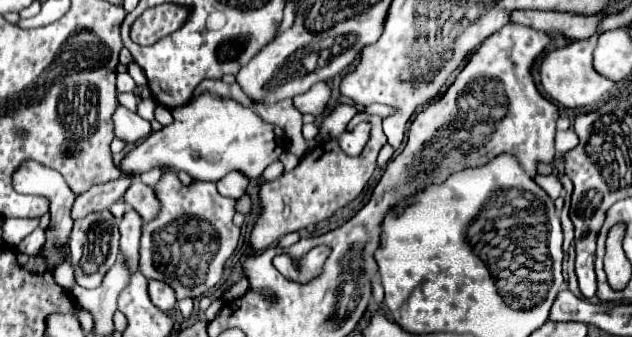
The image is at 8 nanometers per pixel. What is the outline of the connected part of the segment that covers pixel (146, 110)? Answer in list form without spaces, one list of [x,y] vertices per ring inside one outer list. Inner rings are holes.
[[[146,97],[146,99],[140,99],[138,101],[138,115],[140,117],[144,117],[146,121],[152,121],[154,119],[154,107],[156,107],[156,103],[154,103],[154,99],[150,99],[150,97]]]

